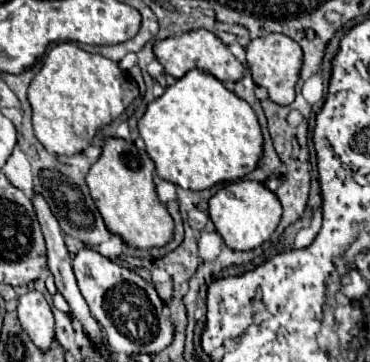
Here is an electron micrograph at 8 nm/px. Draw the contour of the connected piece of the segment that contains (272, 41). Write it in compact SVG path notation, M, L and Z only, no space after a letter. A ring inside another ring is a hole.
M267 34L251 40L249 46L245 48L245 54L253 80L269 92L269 98L277 104L291 104L295 100L295 82L299 78L299 68L303 58L299 44L287 38L285 34Z

